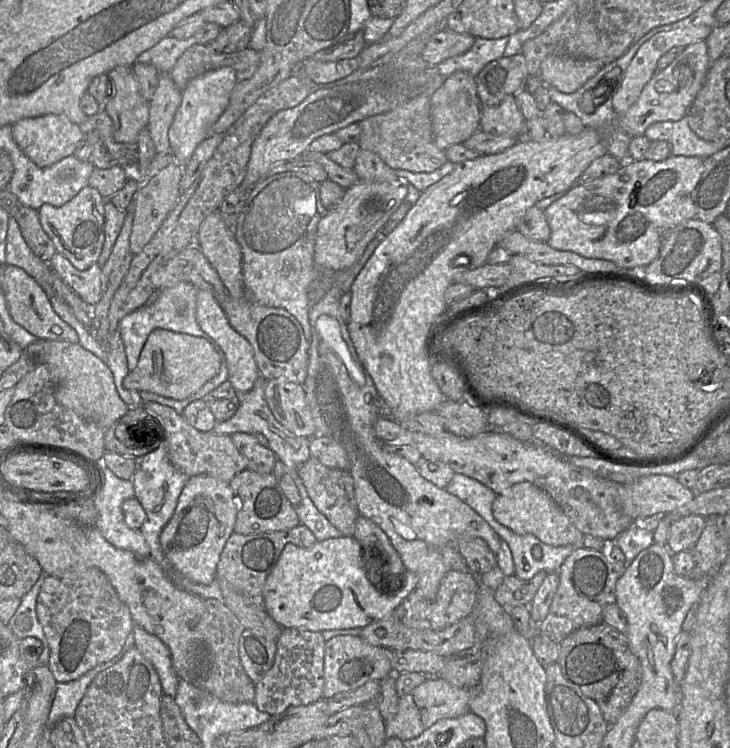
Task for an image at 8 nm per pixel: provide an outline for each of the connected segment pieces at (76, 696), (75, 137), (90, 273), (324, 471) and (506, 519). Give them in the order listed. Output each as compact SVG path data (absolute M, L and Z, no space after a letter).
M132 630L128 634L122 650L113 659L97 665L75 680L70 682L57 682L55 696L47 720L47 727L51 729L64 717L74 717L78 704L96 675L118 662L133 645L134 632Z
M56 114L23 118L11 125L12 137L22 152L39 167L48 167L72 155L83 140L80 125Z
M56 252L51 261L52 269L90 306L102 297L102 267L98 263L88 269L77 269L65 256Z
M310 457L298 468L298 475L316 508L338 529L342 536L353 537L355 523L360 515L354 496L353 478L347 470L330 468Z
M530 482L516 483L505 494L496 495L492 514L500 524L518 535L532 534L551 546L582 546L584 534L544 490Z

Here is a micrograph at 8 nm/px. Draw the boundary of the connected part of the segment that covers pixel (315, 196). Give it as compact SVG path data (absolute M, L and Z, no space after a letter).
M294 171L263 178L252 187L234 233L241 249L244 295L260 305L287 310L299 321L308 340L312 301L330 290L338 290L340 294L349 292L355 278L384 238L374 238L352 266L317 274L313 261L317 226L329 210L320 201L319 185L312 177Z

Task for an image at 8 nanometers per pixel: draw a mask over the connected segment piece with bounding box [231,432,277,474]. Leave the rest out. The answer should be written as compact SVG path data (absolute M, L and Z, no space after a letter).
M235 433L231 439L238 451L246 457L249 470L260 474L273 471L277 459L275 453L269 447L261 445L253 434Z

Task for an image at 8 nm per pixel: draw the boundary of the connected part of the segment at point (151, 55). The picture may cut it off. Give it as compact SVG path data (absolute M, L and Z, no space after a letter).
M168 35L140 54L136 61L153 65L159 73L169 73L182 54L195 44L192 37L178 40Z

